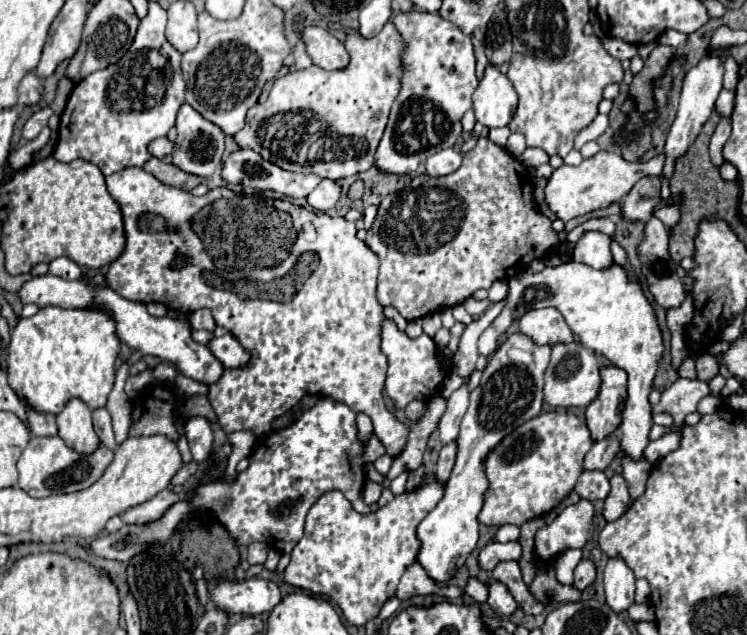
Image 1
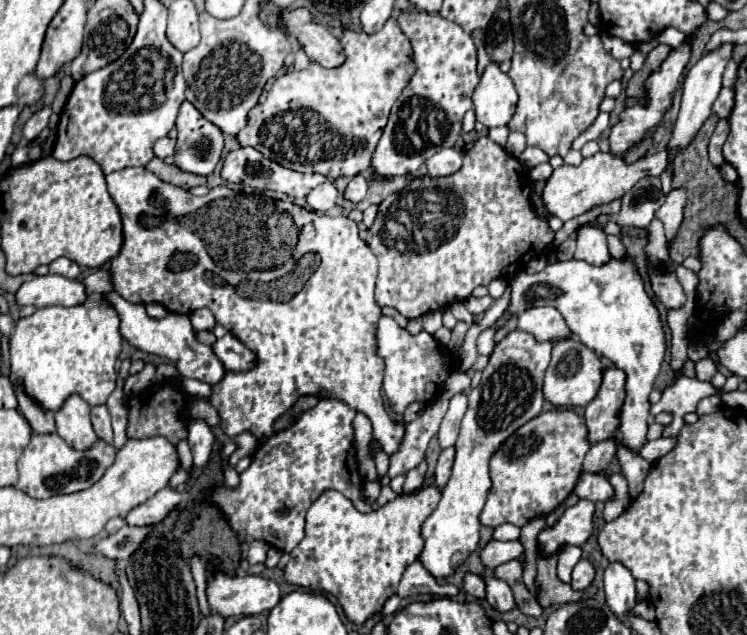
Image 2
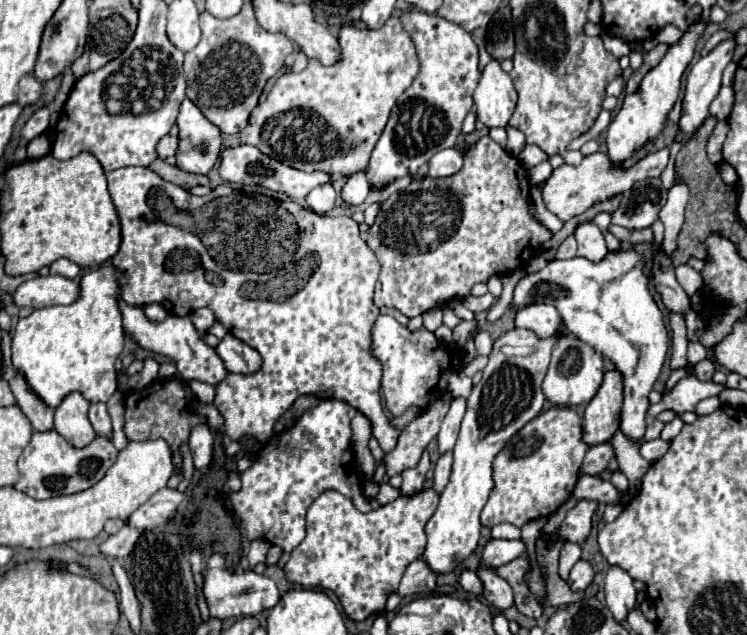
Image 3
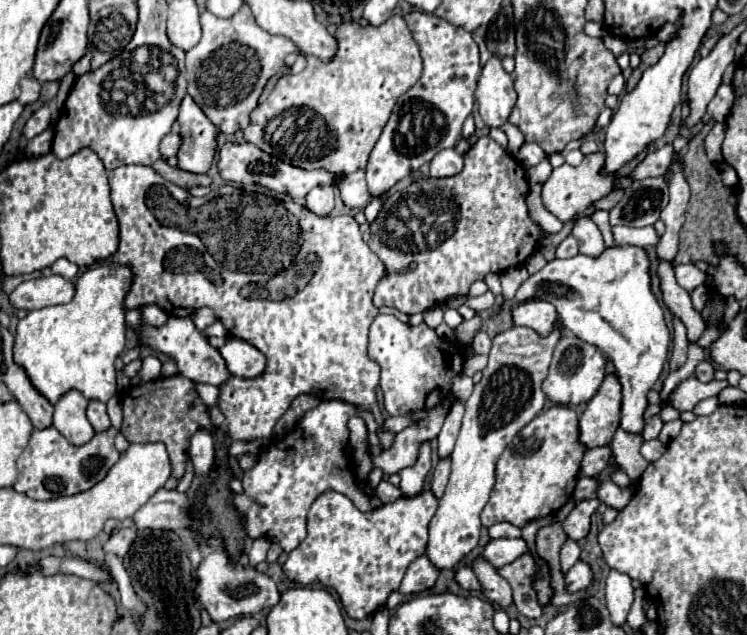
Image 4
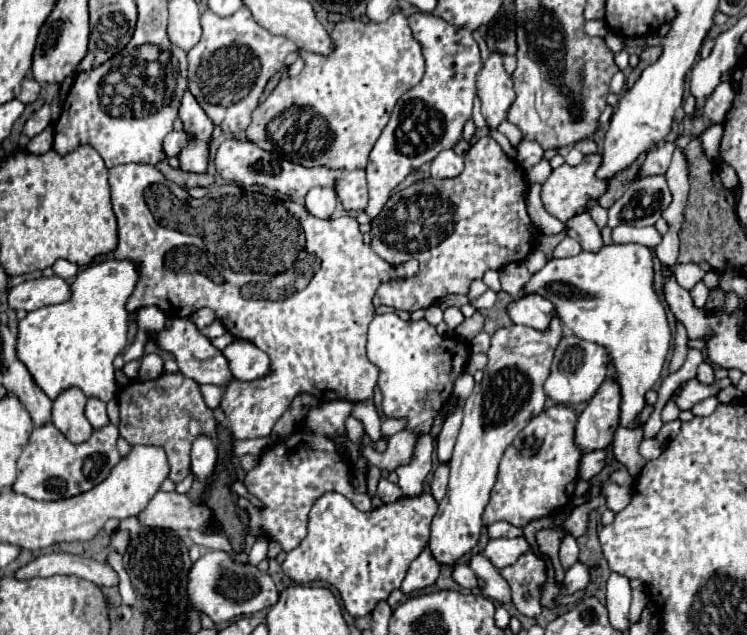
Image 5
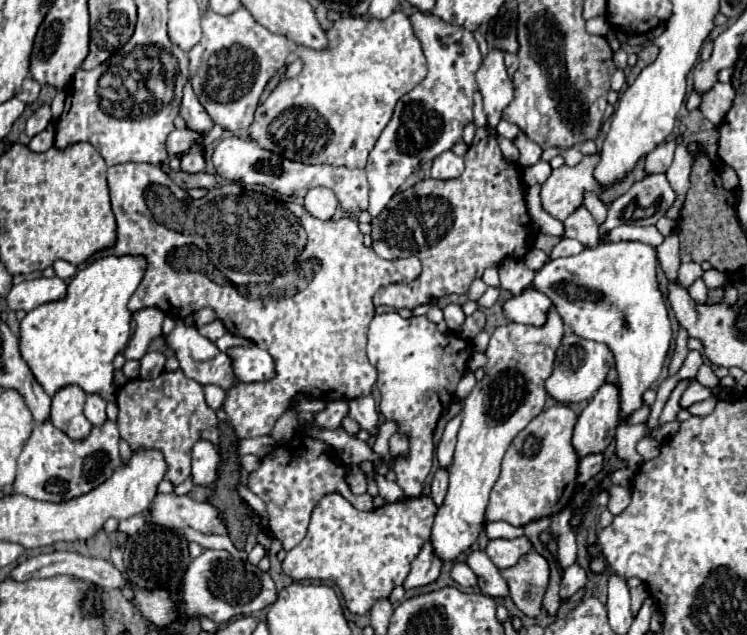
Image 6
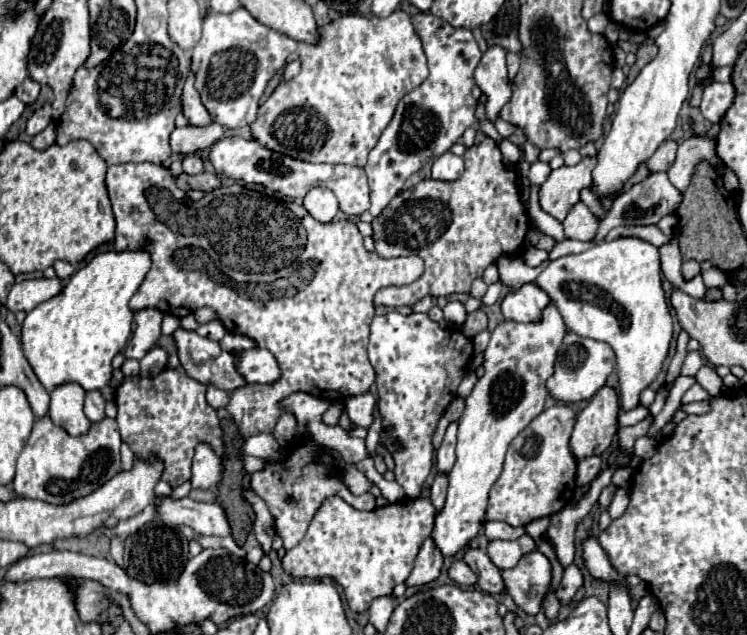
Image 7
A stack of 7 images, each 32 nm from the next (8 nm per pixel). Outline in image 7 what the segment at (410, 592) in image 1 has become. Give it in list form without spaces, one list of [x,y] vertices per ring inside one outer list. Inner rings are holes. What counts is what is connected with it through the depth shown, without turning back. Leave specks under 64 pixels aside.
[[[426,538],[418,556],[416,556],[414,570],[406,578],[406,584],[418,586],[418,584],[426,584],[426,582],[436,580],[442,570],[442,560],[444,560],[444,556],[440,556],[440,552],[436,552],[436,544],[432,544],[432,538]]]

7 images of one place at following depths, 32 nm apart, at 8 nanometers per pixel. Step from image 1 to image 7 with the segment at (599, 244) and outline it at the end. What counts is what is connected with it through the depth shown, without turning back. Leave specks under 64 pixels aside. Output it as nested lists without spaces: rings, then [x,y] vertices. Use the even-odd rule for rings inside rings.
[[[576,202],[572,210],[568,212],[566,220],[562,222],[566,238],[576,238],[576,240],[592,240],[596,230],[598,230],[598,220],[594,214],[588,210],[584,202]]]

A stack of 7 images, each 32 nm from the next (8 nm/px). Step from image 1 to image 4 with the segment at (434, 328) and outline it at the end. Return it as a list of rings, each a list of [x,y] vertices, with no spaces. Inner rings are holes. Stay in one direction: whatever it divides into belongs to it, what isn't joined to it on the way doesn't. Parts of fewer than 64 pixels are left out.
[[[432,306],[424,312],[424,322],[430,326],[430,328],[436,328],[438,324],[442,324],[442,308],[440,306]]]

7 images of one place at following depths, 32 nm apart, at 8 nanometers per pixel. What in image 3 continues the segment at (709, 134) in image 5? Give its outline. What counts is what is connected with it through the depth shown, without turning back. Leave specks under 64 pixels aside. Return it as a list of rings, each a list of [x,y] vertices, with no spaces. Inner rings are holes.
[[[718,122],[716,128],[712,130],[710,138],[708,138],[706,150],[708,150],[708,158],[710,158],[712,164],[720,164],[722,162],[722,144],[724,144],[726,132],[728,132],[728,124],[726,122]]]

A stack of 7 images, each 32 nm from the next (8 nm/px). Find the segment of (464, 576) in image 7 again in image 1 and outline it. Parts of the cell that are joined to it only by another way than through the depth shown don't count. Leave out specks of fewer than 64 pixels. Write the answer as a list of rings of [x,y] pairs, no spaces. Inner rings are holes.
[[[474,576],[468,578],[464,592],[466,592],[474,602],[480,602],[480,604],[482,604],[482,602],[488,600],[488,588],[486,588],[486,584],[482,584],[482,582],[480,582],[478,578],[474,578]]]

